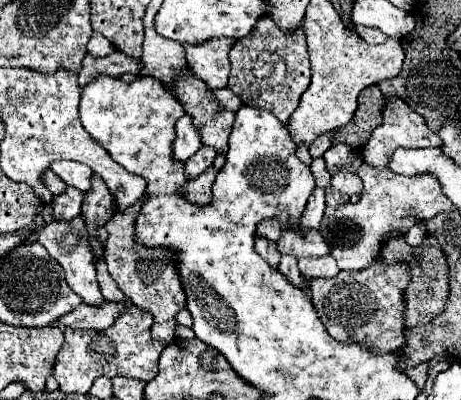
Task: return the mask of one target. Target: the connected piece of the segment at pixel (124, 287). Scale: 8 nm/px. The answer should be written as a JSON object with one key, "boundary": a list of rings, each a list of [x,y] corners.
{"boundary":[[[143,197],[127,207],[125,211],[119,211],[113,215],[113,219],[105,225],[109,239],[105,247],[105,263],[109,267],[111,277],[117,281],[119,289],[135,301],[139,309],[145,309],[153,313],[153,327],[151,333],[155,339],[169,343],[175,339],[175,315],[185,309],[187,297],[183,291],[183,283],[179,281],[179,271],[177,271],[177,253],[173,249],[163,249],[163,247],[145,247],[135,241],[135,217],[139,215],[139,209],[143,207]]]}

